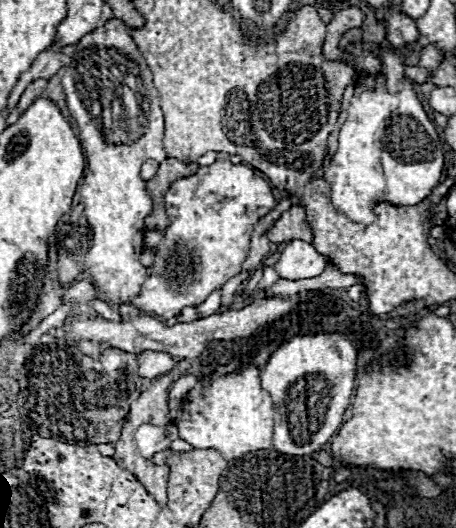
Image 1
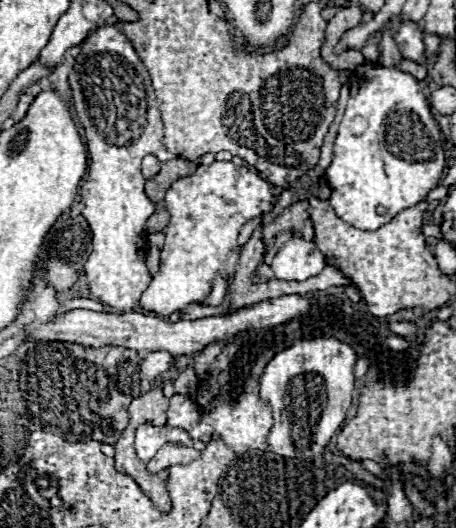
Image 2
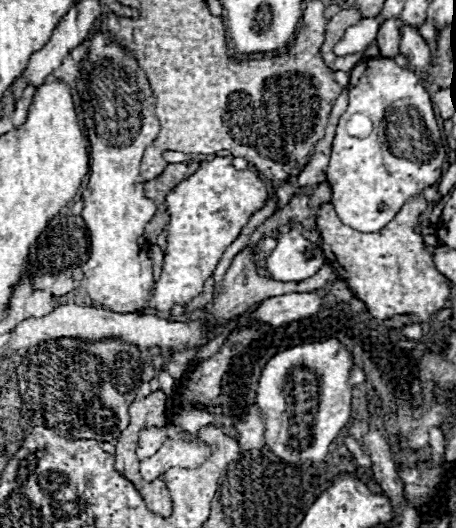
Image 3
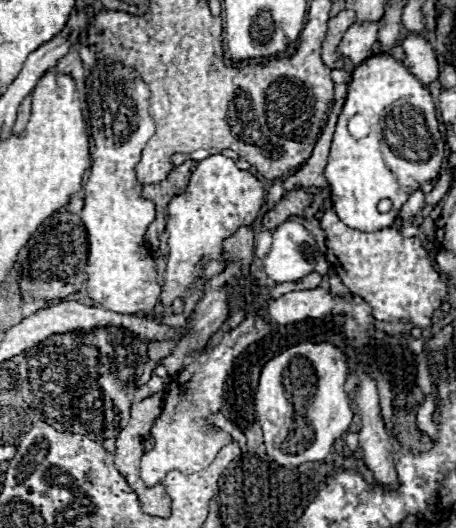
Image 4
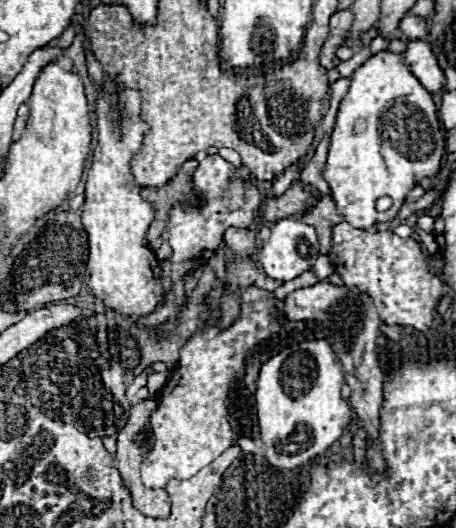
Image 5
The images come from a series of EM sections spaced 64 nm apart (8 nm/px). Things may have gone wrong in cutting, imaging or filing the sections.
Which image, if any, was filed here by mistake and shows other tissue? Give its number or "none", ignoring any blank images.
none

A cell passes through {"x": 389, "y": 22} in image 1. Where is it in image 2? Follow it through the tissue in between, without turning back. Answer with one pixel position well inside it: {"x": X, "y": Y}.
{"x": 410, "y": 41}

